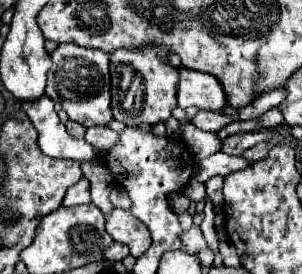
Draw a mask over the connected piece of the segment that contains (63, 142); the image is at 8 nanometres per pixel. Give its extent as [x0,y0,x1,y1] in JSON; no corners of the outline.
[21,98,97,160]

